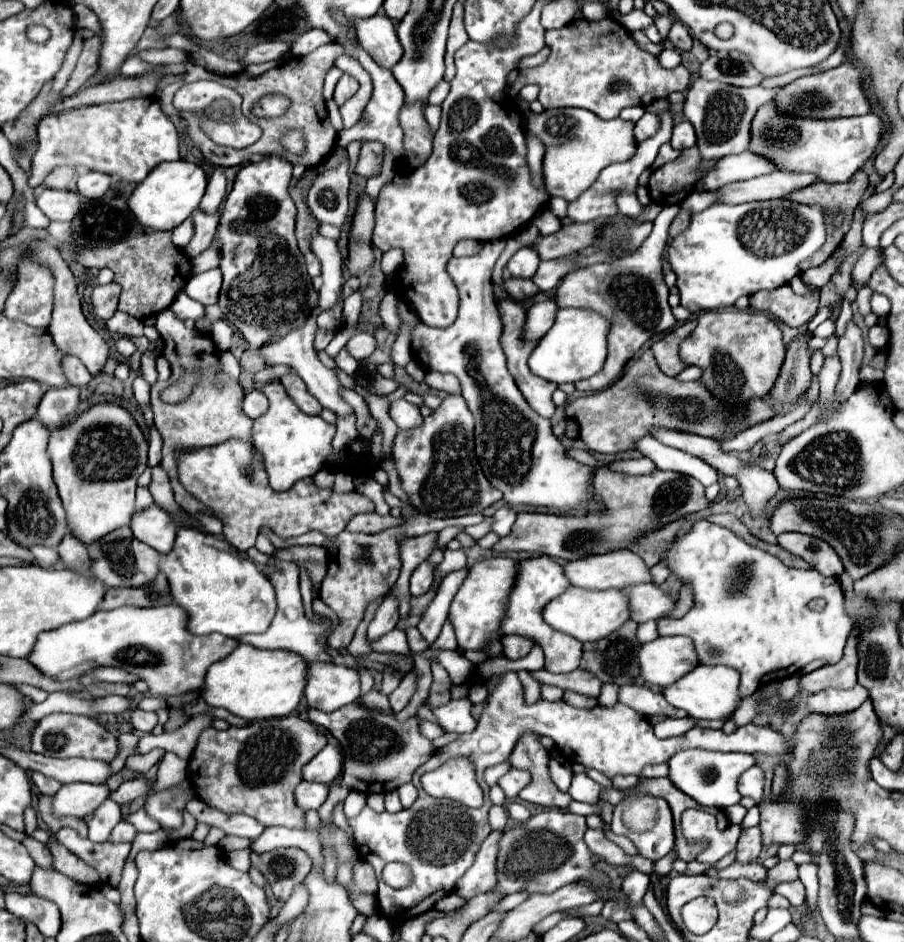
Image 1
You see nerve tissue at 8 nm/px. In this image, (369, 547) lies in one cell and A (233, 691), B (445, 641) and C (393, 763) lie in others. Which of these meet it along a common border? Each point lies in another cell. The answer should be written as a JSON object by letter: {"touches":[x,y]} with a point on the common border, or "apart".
{"A":"apart","B":"apart","C":"apart"}

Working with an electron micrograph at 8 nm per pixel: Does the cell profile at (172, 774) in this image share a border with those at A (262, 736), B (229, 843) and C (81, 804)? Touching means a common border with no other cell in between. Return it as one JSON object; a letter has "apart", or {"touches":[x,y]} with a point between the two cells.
{"A":{"touches":[187,769]},"B":"apart","C":"apart"}

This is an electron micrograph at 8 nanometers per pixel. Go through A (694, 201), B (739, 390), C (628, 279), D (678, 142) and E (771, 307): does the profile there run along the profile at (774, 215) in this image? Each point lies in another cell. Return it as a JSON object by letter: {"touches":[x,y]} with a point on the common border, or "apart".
{"A":{"touches":[703,209]},"B":{"touches":[707,310]},"C":{"touches":[665,247]},"D":"apart","E":{"touches":[768,290]}}

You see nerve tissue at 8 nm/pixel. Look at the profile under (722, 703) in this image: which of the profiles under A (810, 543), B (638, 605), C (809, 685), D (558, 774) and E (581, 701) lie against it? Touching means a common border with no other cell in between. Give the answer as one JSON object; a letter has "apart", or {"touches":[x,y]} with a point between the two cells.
{"A":"apart","B":"apart","C":"apart","D":"apart","E":"apart"}

